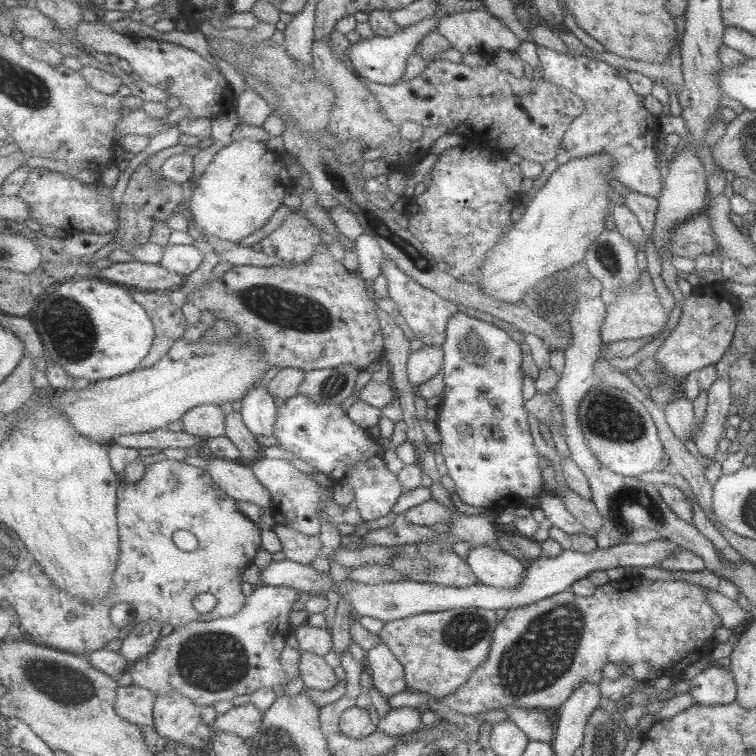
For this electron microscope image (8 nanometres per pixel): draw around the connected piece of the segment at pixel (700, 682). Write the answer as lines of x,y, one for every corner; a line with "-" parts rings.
712,665
691,680
688,691
698,705
723,705
736,701
737,684
729,667

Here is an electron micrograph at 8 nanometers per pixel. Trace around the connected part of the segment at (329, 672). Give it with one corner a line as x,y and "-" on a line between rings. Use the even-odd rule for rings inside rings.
304,651
301,662
301,674
306,684
306,689
334,690
341,678
336,673
336,667
331,665
324,656
313,652

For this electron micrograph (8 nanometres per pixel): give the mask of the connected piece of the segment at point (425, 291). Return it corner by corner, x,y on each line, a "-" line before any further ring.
387,256
384,270
384,275
388,278
389,292
392,298
398,301
403,316
415,332
416,338
422,341
424,345
444,347
448,340
450,319
458,312
458,302
448,300
432,289
426,288
420,281
404,272
394,259

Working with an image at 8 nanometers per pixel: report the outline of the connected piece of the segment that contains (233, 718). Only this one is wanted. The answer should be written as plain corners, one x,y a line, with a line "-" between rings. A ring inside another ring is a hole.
253,702
234,706
227,713
218,715
210,724
215,732
233,732
244,738
255,737
265,723
265,712

